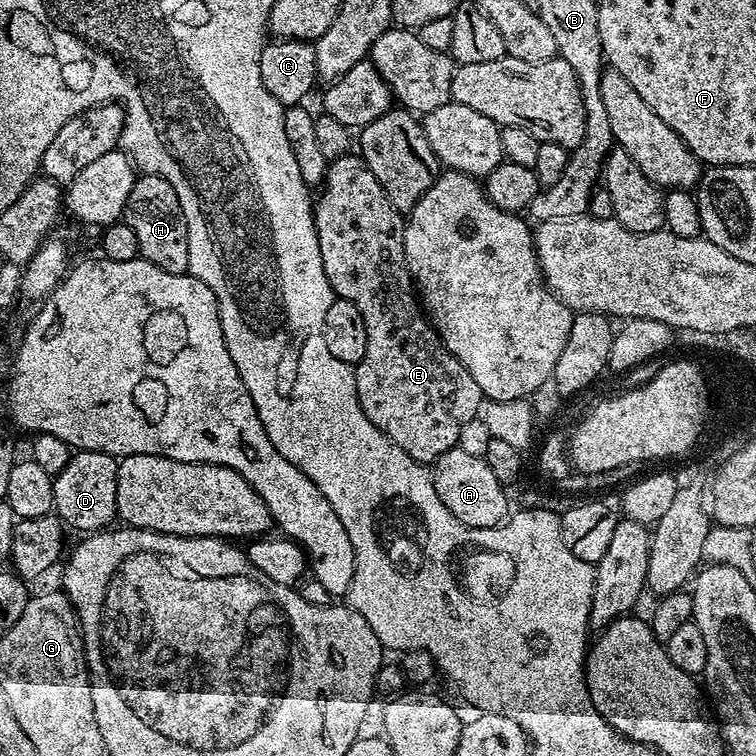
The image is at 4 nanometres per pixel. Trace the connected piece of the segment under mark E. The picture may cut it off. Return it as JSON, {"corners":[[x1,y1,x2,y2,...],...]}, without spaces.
{"corners":[[356,154,337,156,335,160,329,163,328,172,324,175,324,182,319,192,320,197,317,195,314,200,314,222,318,234,318,250,322,254,322,266,326,270,326,278,330,282,333,293,337,297,354,302,354,306,358,306,358,314,362,314,362,322,366,322,366,354,354,368,358,402,362,406,366,418,370,418,370,422,374,422,374,426,378,426,378,430,382,430,382,434,386,434,386,438,390,438,399,448,406,450,406,454,410,454,410,458,414,458,418,463,425,466,431,465,442,454,446,454,446,450,457,447,462,434,462,426,466,426,466,422,477,419,479,412,476,411,480,408,482,385,474,382,474,378,470,378,470,370,466,370,466,366,462,366,462,362,458,362,458,358,454,358,444,349,440,342,440,336,436,329,432,327,417,293,414,291,412,276,406,266,406,250,404,249,405,217,393,206,390,198,386,198,382,186,378,186,378,178,374,178,374,174,370,174,364,159]]}

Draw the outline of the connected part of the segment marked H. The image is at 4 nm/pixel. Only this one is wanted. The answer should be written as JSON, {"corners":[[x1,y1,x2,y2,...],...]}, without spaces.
{"corners":[[155,174,141,175,130,190,130,198,124,207,122,220,137,235,140,256,143,259,170,274,188,272,188,223,182,214,182,202,178,202,178,194,174,194,174,186,170,186,166,178]]}

